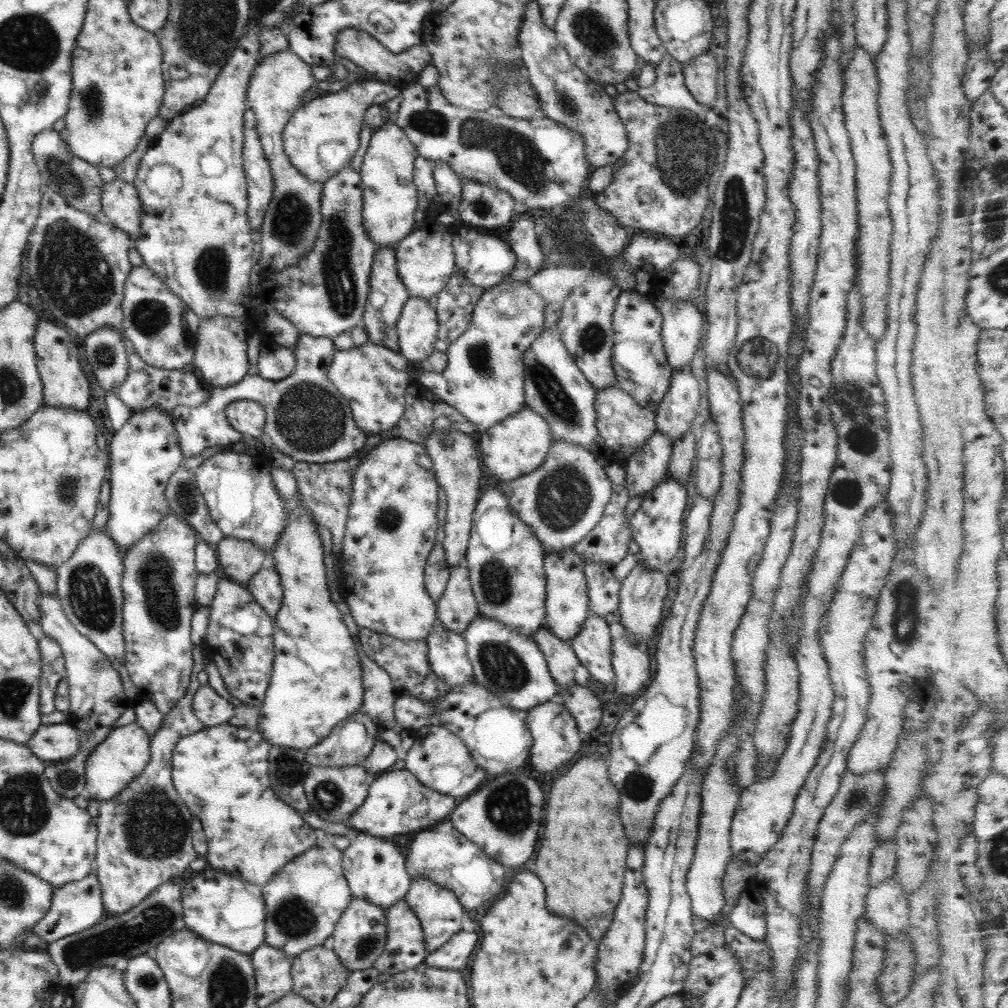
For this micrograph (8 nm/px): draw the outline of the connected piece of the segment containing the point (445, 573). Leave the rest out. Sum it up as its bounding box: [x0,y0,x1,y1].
[424,543,452,602]

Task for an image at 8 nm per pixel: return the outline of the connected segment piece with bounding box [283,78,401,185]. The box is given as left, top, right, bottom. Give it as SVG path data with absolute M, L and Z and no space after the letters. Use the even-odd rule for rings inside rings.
M361 79L356 81L356 86L348 85L346 89L335 93L326 92L319 97L309 98L309 102L300 106L288 119L283 130L283 147L288 160L309 181L313 183L326 182L333 174L322 168L318 158L318 146L326 142L342 142L346 148L352 150L354 155L360 146L360 131L364 121L364 111L368 109L368 102L384 102L384 98L396 98L401 94L401 89L396 86L380 86L380 81Z

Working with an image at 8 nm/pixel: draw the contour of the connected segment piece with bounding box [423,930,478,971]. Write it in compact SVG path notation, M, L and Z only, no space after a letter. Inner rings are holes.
M460 930L438 950L428 953L423 962L430 967L462 971L470 954L476 948L476 942L478 942L478 936L474 932Z

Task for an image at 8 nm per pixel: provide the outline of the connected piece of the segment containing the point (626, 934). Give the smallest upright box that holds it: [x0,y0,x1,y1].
[595,844,649,1002]

